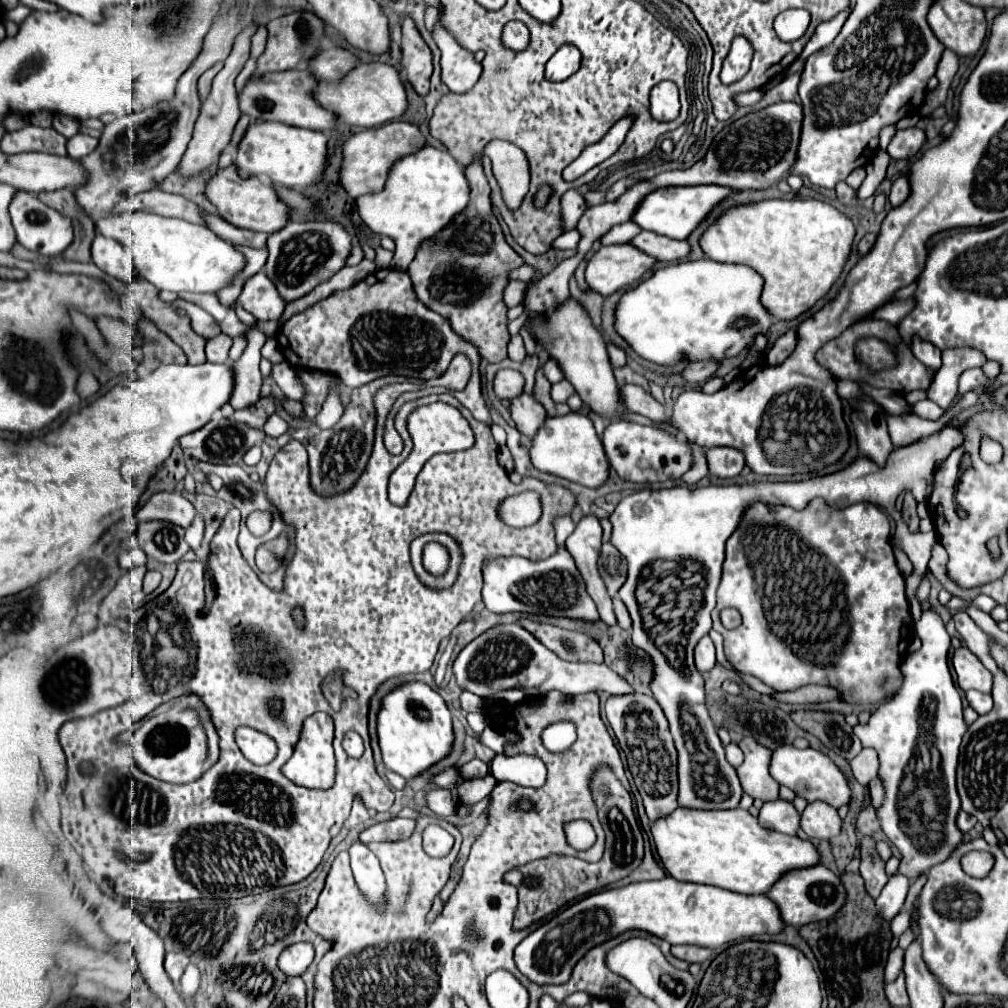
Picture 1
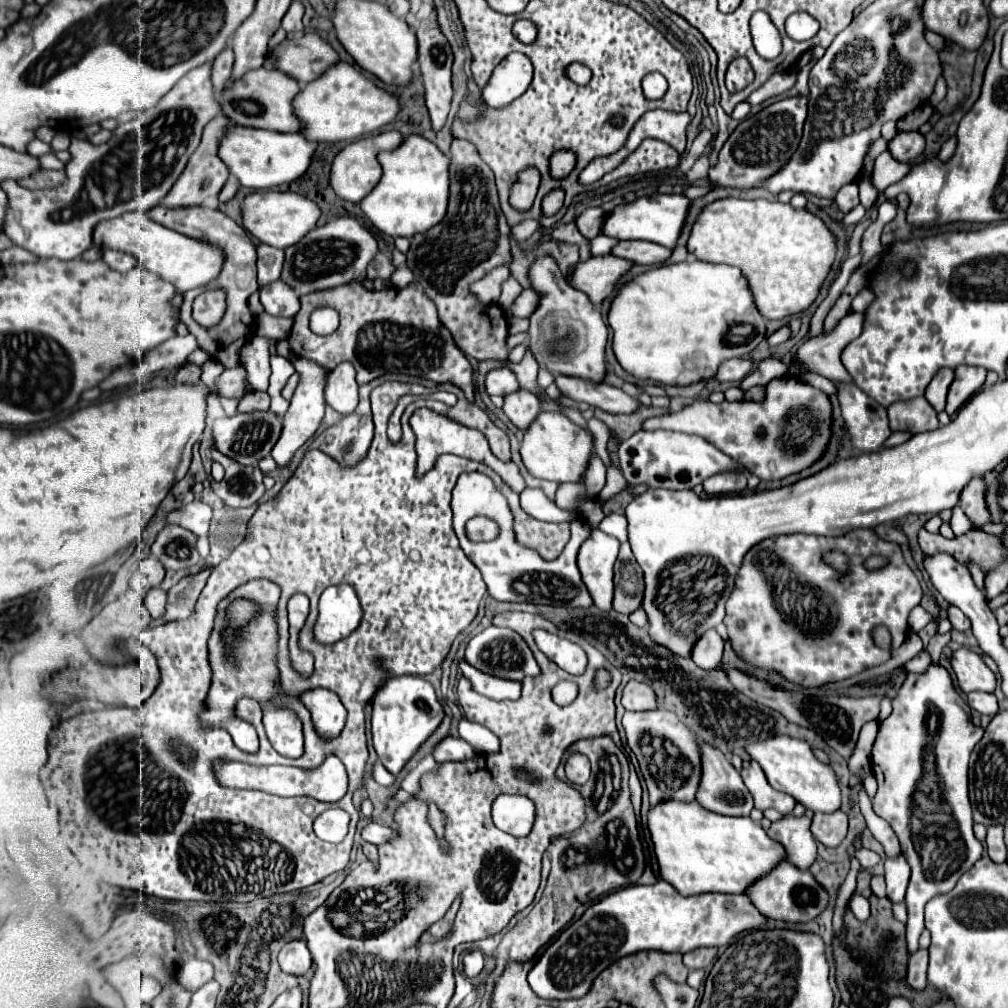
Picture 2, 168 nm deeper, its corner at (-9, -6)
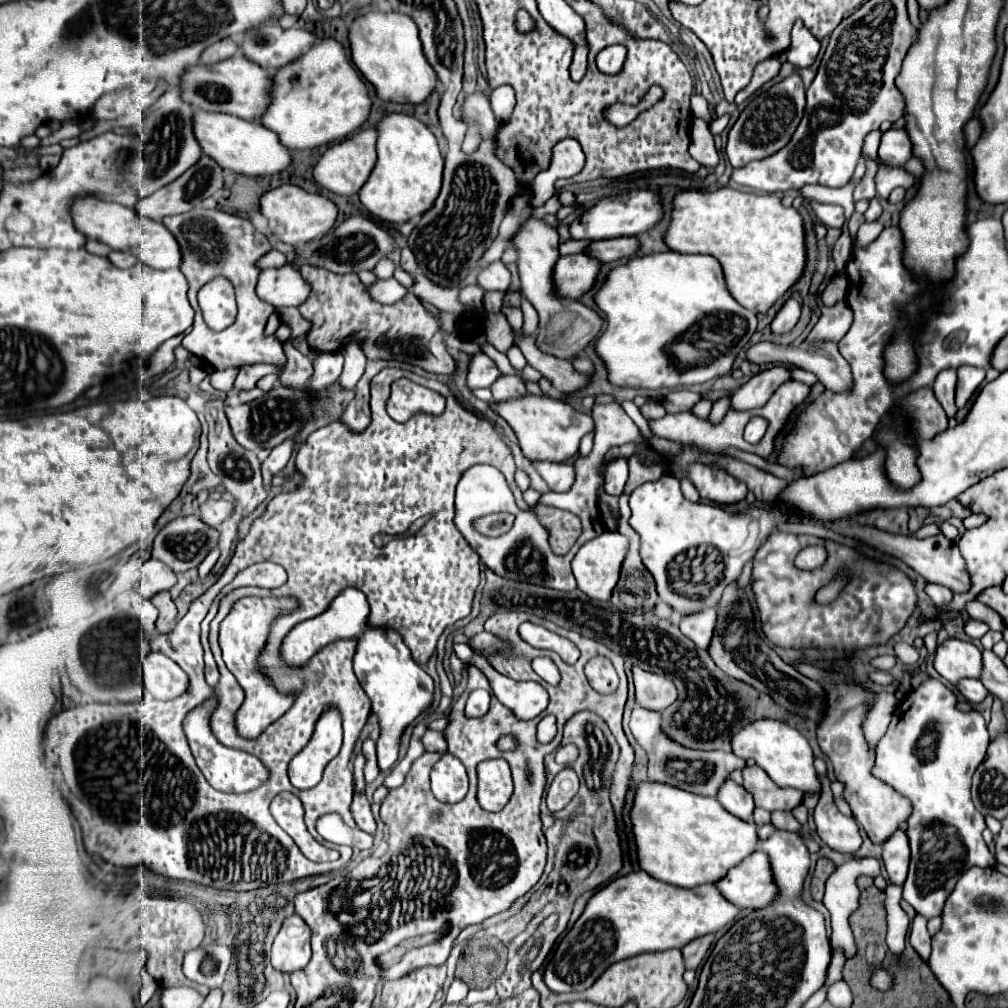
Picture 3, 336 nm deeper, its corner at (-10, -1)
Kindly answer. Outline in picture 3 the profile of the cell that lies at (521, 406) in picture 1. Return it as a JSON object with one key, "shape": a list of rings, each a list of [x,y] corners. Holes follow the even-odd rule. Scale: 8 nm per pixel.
{"shape":[[[501,374],[491,384],[491,394],[493,402],[503,402],[505,398],[517,398],[521,394],[527,394],[527,388],[517,374]]]}

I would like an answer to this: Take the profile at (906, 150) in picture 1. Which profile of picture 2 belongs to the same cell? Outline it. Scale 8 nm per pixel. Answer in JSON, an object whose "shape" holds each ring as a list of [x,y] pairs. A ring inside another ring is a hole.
{"shape":[[[910,131],[910,133],[898,133],[890,145],[888,145],[888,151],[892,153],[892,157],[900,163],[910,163],[914,161],[916,157],[922,155],[926,147],[926,141],[924,141],[924,135],[918,133],[918,131]]]}

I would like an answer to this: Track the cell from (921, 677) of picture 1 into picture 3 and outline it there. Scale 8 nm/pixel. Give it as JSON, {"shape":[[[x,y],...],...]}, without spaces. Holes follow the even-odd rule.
{"shape":[[[927,678],[895,710],[885,736],[877,744],[873,774],[891,784],[899,794],[913,802],[907,834],[911,844],[909,876],[903,884],[903,898],[925,918],[939,916],[957,880],[971,866],[993,866],[995,856],[983,842],[985,818],[971,802],[971,776],[983,762],[989,732],[977,710],[961,712],[955,708],[955,694],[939,680]],[[935,730],[933,758],[925,758],[921,738]]]}

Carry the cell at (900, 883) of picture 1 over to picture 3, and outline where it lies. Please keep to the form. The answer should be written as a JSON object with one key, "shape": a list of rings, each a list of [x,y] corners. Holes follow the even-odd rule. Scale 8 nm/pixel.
{"shape":[[[897,830],[889,842],[883,846],[883,858],[887,864],[887,872],[893,884],[903,886],[909,868],[909,838],[905,830]]]}

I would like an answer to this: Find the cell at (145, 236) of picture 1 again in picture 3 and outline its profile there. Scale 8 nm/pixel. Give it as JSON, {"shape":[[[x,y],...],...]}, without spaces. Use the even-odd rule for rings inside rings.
{"shape":[[[83,196],[73,200],[73,204],[69,206],[69,214],[75,228],[81,234],[85,234],[85,238],[103,242],[113,250],[131,252],[151,268],[179,268],[181,264],[181,250],[173,234],[169,234],[169,230],[165,230],[161,222],[149,222],[147,218],[137,218],[137,212],[133,208],[125,208],[113,202],[103,202],[95,196]]]}

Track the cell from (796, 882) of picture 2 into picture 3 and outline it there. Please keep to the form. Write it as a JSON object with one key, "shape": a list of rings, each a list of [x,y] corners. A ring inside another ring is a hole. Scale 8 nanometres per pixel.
{"shape":[[[755,850],[743,862],[733,866],[719,882],[715,882],[715,886],[725,900],[741,910],[767,906],[777,894],[769,858],[761,850]]]}

